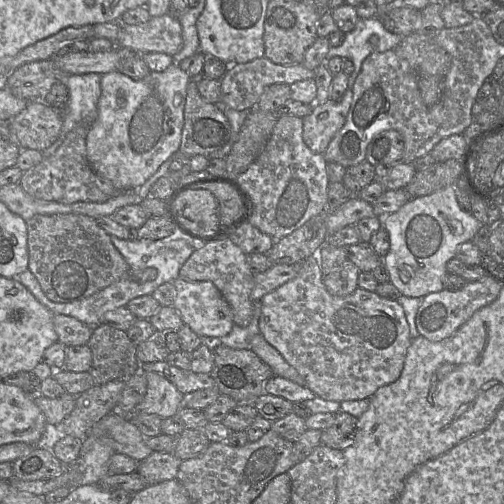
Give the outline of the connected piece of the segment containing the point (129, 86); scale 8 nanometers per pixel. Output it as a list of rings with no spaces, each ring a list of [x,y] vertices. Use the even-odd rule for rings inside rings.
[[[176,62],[162,72],[151,71],[141,80],[134,80],[119,71],[102,74],[98,113],[89,126],[86,138],[86,156],[93,171],[120,190],[137,190],[141,187],[180,148],[190,80],[191,77]]]

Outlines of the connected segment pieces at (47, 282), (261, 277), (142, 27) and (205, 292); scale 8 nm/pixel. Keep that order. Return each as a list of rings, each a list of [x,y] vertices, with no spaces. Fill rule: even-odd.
[[[37,214],[26,221],[28,234],[28,269],[38,280],[45,295],[54,302],[66,303],[90,297],[119,280],[133,280],[138,283],[154,280],[158,271],[155,268],[132,269],[121,253],[111,242],[96,219],[83,214]]]
[[[301,263],[273,264],[264,272],[255,273],[254,288],[251,292],[251,300],[261,301],[263,296],[280,287],[291,279],[294,279],[301,270]]]
[[[169,13],[138,25],[122,25],[116,46],[140,54],[162,52],[174,56],[183,47],[182,25]]]
[[[178,277],[173,284],[176,288],[174,307],[184,325],[190,327],[199,337],[224,337],[234,325],[232,310],[218,288],[211,281],[193,281]]]

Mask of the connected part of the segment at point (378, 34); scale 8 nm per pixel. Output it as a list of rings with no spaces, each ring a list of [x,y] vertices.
[[[378,17],[359,18],[355,28],[346,33],[343,43],[329,49],[327,59],[339,56],[353,62],[354,71],[348,76],[347,83],[347,89],[352,89],[363,61],[374,52],[394,50],[403,37],[386,30]]]

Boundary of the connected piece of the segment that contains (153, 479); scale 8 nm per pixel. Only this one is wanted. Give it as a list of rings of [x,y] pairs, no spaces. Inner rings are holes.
[[[152,452],[150,456],[139,462],[137,472],[150,485],[176,479],[180,460],[173,453]]]

